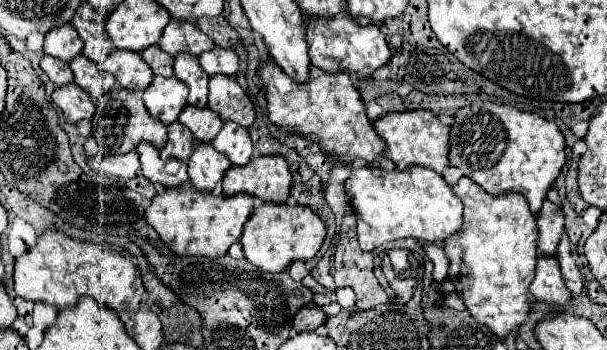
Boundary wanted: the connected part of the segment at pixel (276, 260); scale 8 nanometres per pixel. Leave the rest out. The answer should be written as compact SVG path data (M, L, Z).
M259 203L253 209L243 229L241 245L243 245L245 257L253 265L257 265L259 269L267 273L279 273L279 271L285 271L287 265L295 259L309 261L311 257L315 257L319 247L323 245L323 239L325 239L325 225L317 217L317 213L311 211L311 207L299 205L299 203L295 205L293 203L283 203L283 205Z

